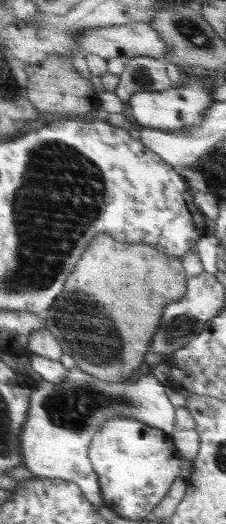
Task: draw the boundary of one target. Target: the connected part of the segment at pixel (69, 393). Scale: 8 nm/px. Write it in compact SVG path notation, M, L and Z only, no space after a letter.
M79 367L69 369L66 379L59 384L53 384L46 380L41 380L40 387L31 394L31 406L29 406L29 416L23 426L21 434L21 449L23 449L24 466L37 477L46 479L63 479L74 482L85 495L85 498L98 508L103 506L101 485L98 476L93 470L88 457L88 448L91 439L107 419L113 417L125 417L141 421L150 427L155 427L171 434L175 431L175 407L165 393L165 385L159 382L154 374L142 375L136 382L105 382L97 380L94 376L87 374Z

